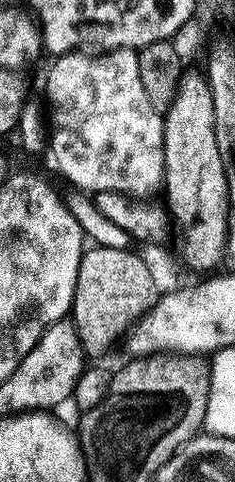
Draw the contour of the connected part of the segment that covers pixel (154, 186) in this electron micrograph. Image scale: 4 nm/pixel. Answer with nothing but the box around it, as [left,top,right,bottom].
[46,50,166,200]

